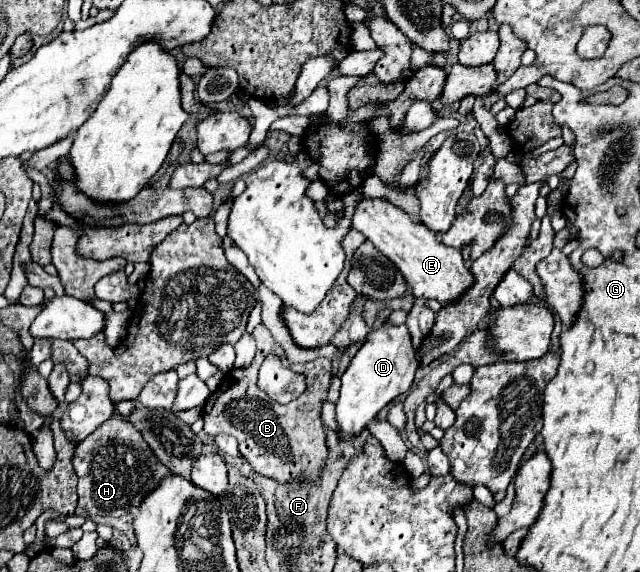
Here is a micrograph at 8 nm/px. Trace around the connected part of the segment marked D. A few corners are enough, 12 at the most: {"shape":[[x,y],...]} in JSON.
{"shape":[[403,325],[371,329],[341,377],[341,439],[409,391],[419,361]]}

